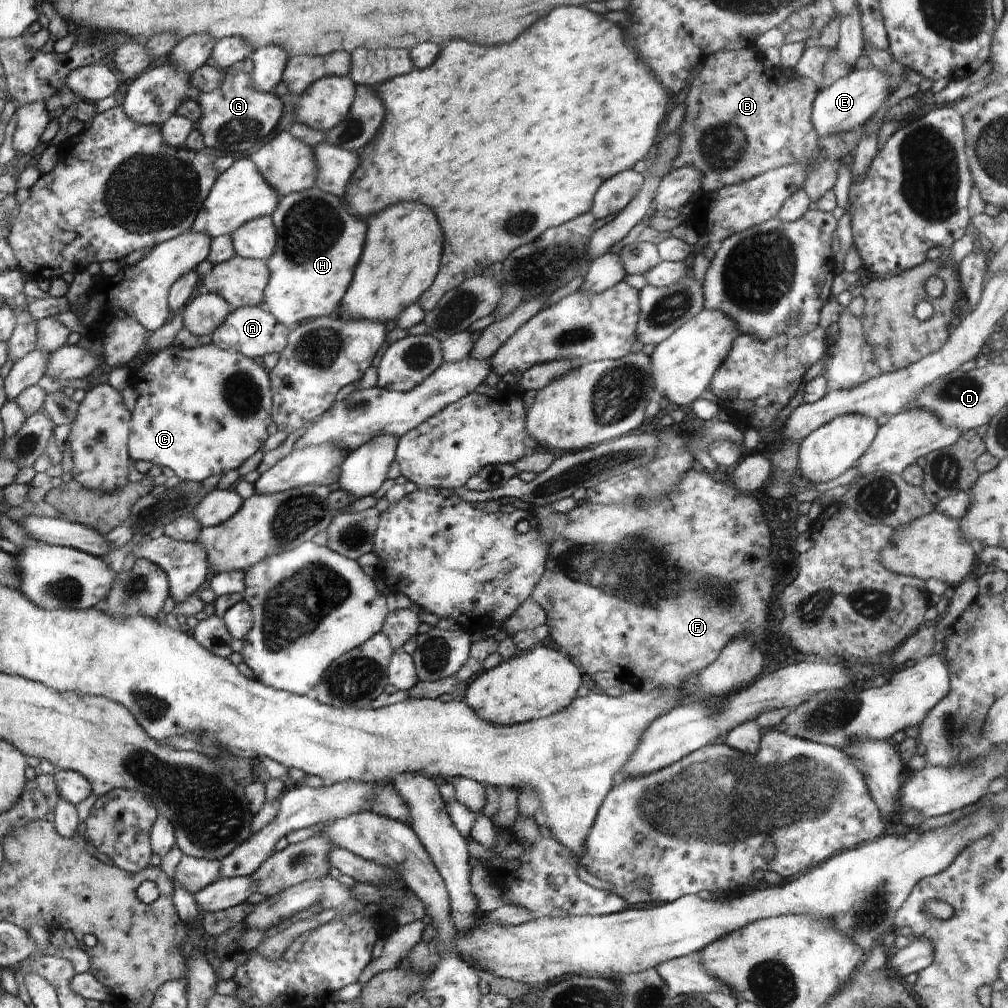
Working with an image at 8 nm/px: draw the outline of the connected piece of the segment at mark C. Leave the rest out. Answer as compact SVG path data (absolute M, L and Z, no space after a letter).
M214 343L196 348L172 345L167 346L162 351L155 350L151 355L148 355L142 368L136 370L136 374L138 377L138 384L136 384L138 398L133 410L133 430L129 440L130 454L135 461L148 461L152 464L159 464L161 467L168 466L182 480L201 483L208 476L226 474L229 470L238 469L252 454L263 448L263 444L269 436L268 426L271 424L273 396L268 370L257 364L254 359L244 356L242 353L218 348Z

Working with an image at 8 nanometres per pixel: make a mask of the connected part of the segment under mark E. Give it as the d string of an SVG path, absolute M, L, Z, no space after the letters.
M896 60L883 73L876 67L853 70L844 78L833 82L829 87L820 90L814 99L811 110L811 121L819 137L826 138L837 134L849 133L854 129L864 126L865 121L872 118L876 111L884 104L895 82L905 79L905 67Z

